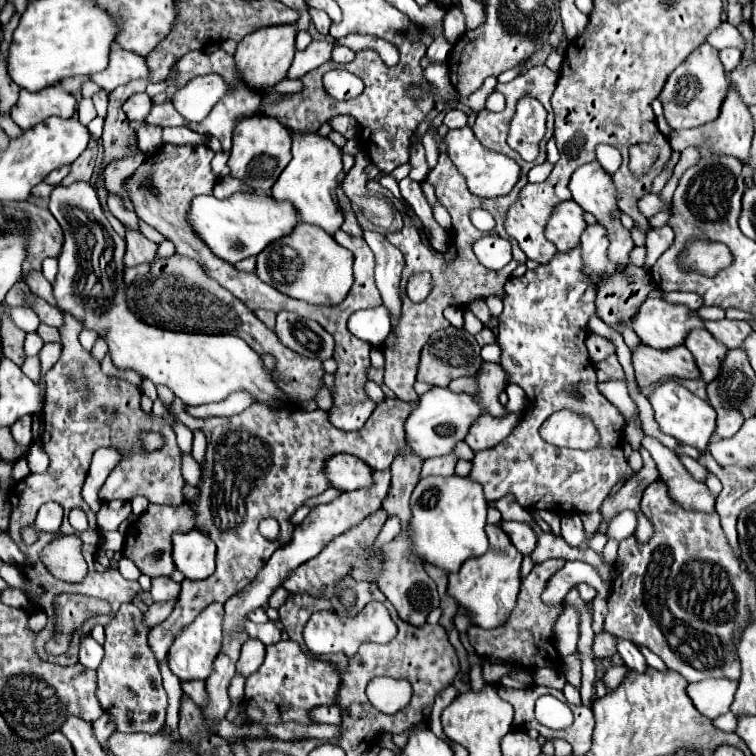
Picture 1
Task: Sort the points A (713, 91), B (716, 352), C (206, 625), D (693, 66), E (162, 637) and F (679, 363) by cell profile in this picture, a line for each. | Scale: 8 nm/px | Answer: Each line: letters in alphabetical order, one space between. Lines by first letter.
A D
B
C
E
F

